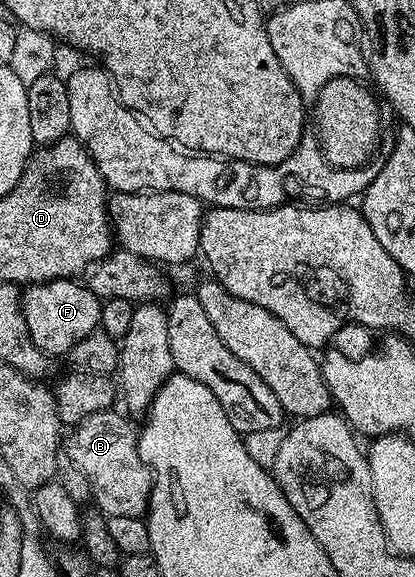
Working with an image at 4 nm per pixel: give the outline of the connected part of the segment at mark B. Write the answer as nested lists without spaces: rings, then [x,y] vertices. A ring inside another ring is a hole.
[[[112,409],[93,413],[84,423],[78,424],[65,443],[69,457],[89,477],[94,506],[104,515],[113,517],[144,518],[151,503],[151,468],[139,452],[139,436],[131,428],[132,420],[126,414],[118,415]],[[68,442],[68,443],[67,443]]]

